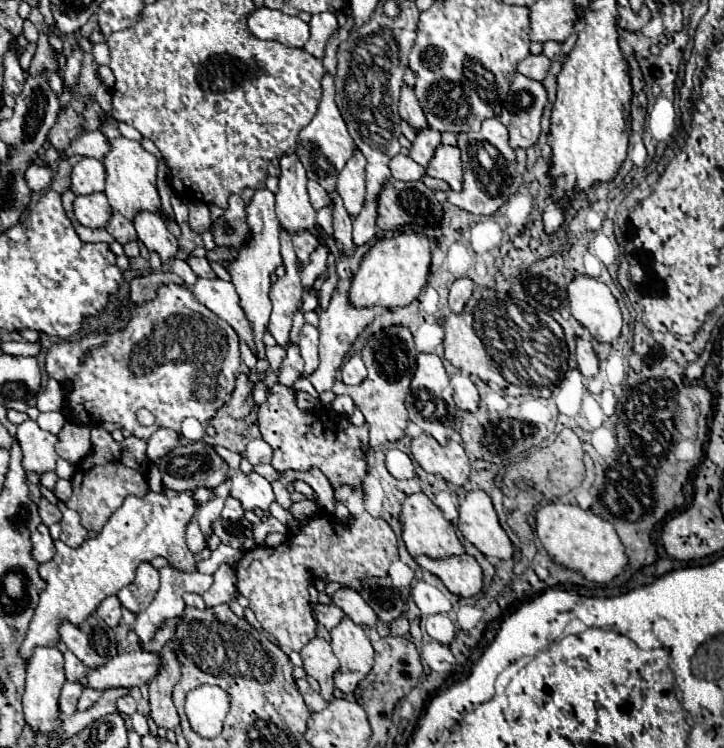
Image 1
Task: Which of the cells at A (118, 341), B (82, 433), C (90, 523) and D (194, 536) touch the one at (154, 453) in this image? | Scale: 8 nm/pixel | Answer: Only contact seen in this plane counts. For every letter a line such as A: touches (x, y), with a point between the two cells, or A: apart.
A: touches (162, 427)
B: apart
C: touches (145, 449)
D: apart

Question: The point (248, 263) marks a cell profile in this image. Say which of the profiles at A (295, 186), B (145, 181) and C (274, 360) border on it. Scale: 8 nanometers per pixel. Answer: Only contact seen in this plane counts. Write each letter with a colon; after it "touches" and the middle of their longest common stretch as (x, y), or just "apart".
A: touches (276, 213)
B: apart
C: touches (266, 358)

